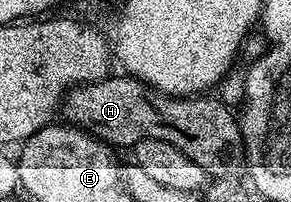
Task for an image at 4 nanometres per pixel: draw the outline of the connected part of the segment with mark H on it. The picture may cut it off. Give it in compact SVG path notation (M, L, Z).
M119 73L119 76L99 80L98 83L81 83L71 88L61 100L61 115L72 127L86 131L88 135L110 145L112 148L134 148L137 141L152 139L153 141L169 141L173 149L185 153L189 161L201 165L201 169L209 177L216 179L230 179L238 176L245 167L243 154L243 138L239 132L239 121L236 112L230 111L223 103L218 103L211 97L172 97L147 86L142 79L128 77Z

